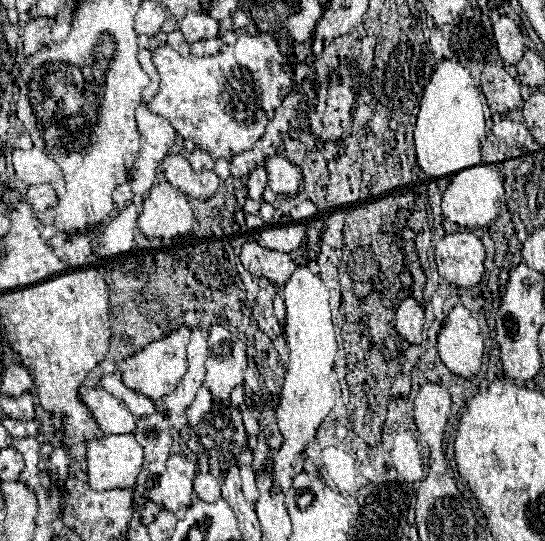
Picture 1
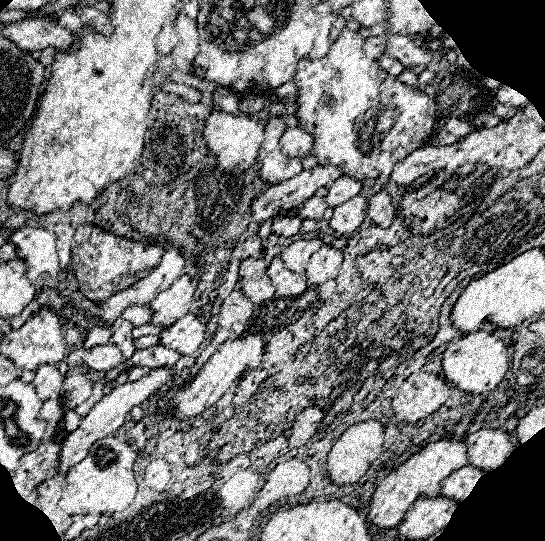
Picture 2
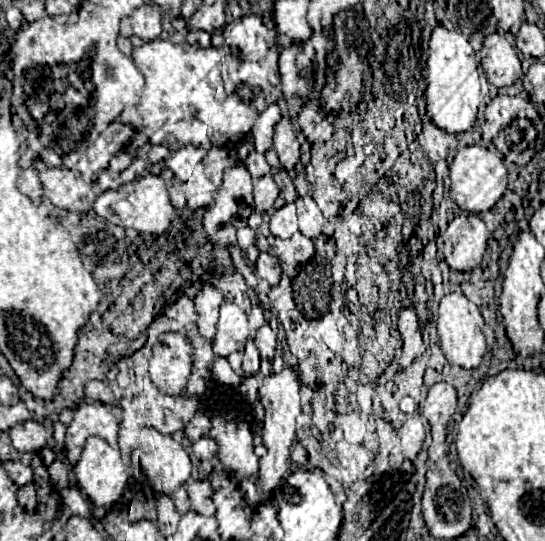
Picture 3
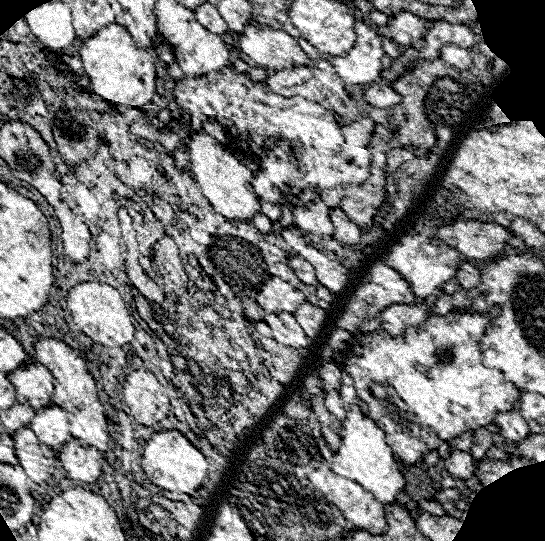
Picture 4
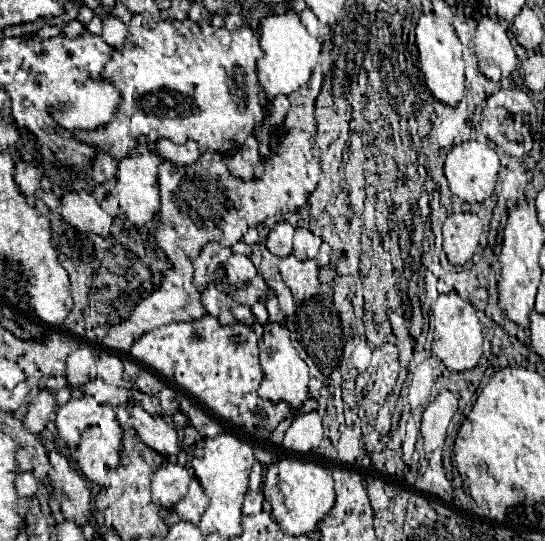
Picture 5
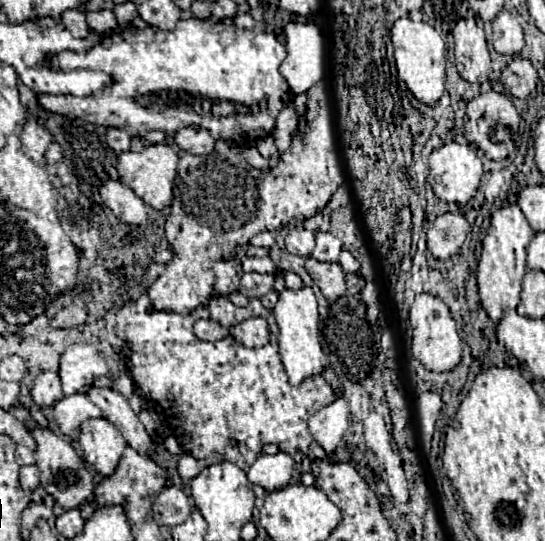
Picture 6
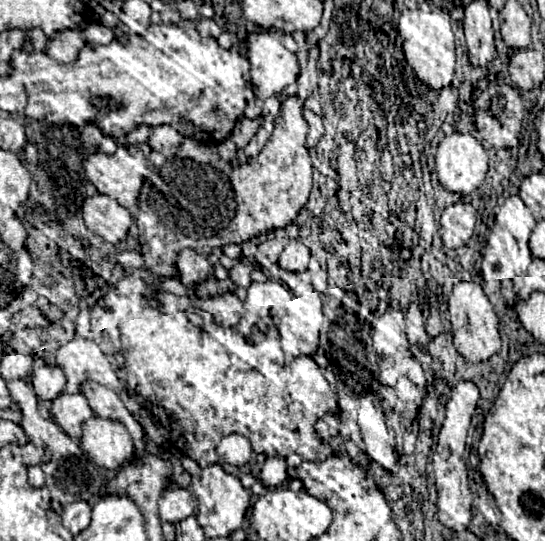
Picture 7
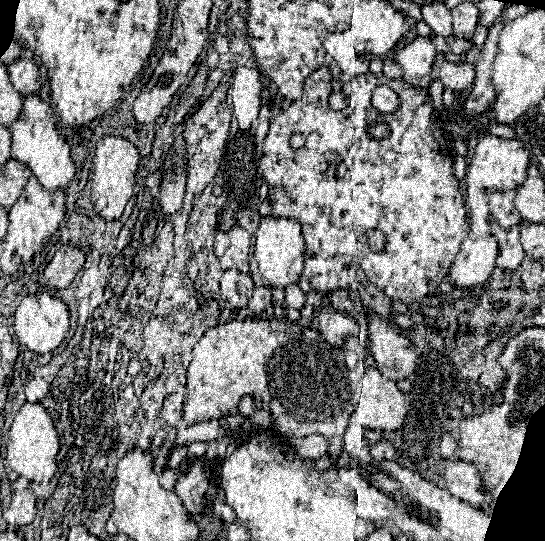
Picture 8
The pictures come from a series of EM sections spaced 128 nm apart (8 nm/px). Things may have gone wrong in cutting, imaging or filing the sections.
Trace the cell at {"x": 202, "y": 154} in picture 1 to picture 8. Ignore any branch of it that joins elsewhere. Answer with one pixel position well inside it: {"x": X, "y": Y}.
{"x": 313, "y": 446}

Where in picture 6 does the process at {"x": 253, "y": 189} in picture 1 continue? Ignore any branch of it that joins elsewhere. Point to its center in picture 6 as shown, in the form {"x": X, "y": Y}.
{"x": 311, "y": 59}

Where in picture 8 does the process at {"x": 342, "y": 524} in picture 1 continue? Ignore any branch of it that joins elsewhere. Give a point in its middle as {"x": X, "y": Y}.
{"x": 373, "y": 27}

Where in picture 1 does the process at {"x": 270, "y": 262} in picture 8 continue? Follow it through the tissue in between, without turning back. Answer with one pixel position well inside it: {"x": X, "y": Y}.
{"x": 276, "y": 526}

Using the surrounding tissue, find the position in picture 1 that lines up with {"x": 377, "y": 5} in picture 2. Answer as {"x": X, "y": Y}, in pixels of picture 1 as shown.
{"x": 151, "y": 10}

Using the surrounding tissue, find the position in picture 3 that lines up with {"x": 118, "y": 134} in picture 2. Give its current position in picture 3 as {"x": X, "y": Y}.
{"x": 67, "y": 289}

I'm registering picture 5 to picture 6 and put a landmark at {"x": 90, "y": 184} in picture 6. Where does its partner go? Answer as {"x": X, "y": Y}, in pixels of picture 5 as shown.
{"x": 73, "y": 209}

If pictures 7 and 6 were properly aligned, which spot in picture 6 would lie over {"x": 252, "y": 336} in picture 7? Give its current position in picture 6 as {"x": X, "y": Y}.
{"x": 250, "y": 335}

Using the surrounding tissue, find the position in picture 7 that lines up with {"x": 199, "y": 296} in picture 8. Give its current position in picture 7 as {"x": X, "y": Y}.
{"x": 324, "y": 238}

